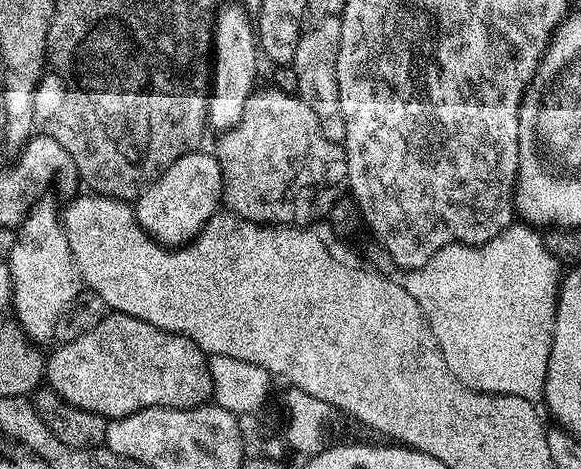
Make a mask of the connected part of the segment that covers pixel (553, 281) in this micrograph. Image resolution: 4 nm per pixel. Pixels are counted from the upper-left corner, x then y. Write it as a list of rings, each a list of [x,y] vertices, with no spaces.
[[[513,222],[497,238],[493,238],[484,244],[450,244],[441,250],[437,250],[437,254],[433,254],[433,258],[429,258],[429,262],[425,262],[425,266],[410,269],[404,276],[407,277],[402,277],[401,283],[404,288],[409,290],[409,294],[413,294],[417,306],[421,306],[421,310],[433,330],[433,338],[437,338],[437,346],[449,366],[451,375],[457,377],[466,388],[471,388],[475,392],[509,394],[532,402],[542,401],[545,378],[549,370],[549,354],[551,353],[551,343],[553,342],[553,330],[555,329],[555,311],[559,301],[561,265],[557,257],[549,254],[549,250],[543,241],[543,236],[532,225],[526,222]]]

